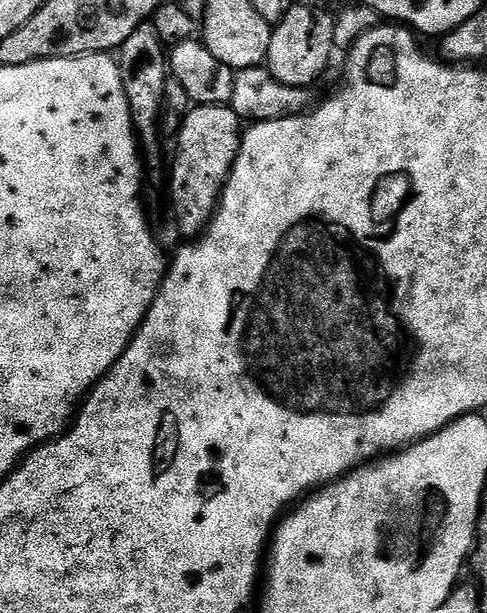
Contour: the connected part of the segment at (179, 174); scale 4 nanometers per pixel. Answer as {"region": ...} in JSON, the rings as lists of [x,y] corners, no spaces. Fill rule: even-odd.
{"region":[[[194,104],[191,109],[178,128],[178,141],[174,144],[174,165],[170,168],[170,208],[174,211],[179,230],[186,238],[197,238],[213,220],[218,202],[222,199],[222,185],[230,177],[242,145],[244,121],[229,104]]]}

